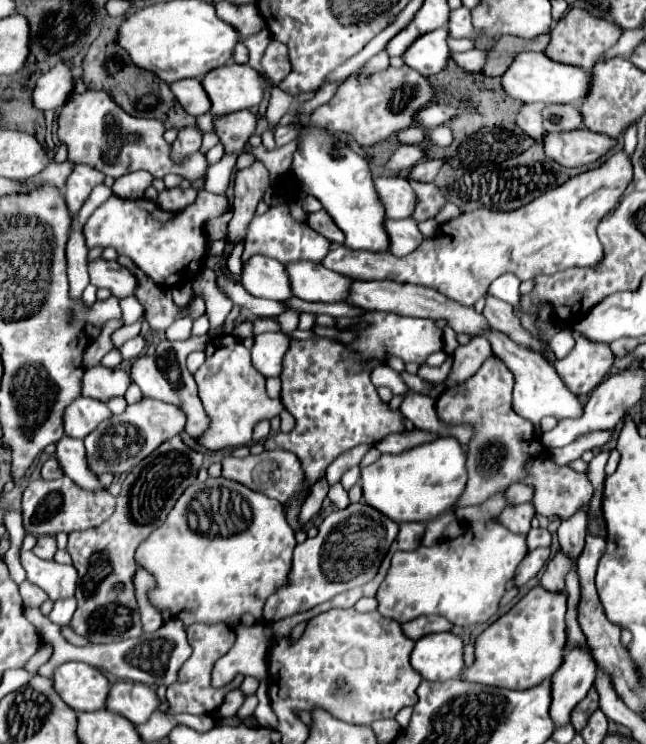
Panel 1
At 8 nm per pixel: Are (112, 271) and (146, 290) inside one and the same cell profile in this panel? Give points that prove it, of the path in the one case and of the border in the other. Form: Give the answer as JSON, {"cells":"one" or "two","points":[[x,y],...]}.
{"cells":"two","points":[[117,260],[122,266],[124,266],[124,268],[127,268],[137,278],[137,286],[134,290],[134,296]]}

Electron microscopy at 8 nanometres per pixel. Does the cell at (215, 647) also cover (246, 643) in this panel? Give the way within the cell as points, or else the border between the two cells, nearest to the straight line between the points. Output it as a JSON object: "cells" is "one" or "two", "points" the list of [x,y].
{"cells":"two","points":[[234,628],[237,634],[236,643],[226,655],[223,655],[214,664],[211,674],[211,683],[214,687]]}

